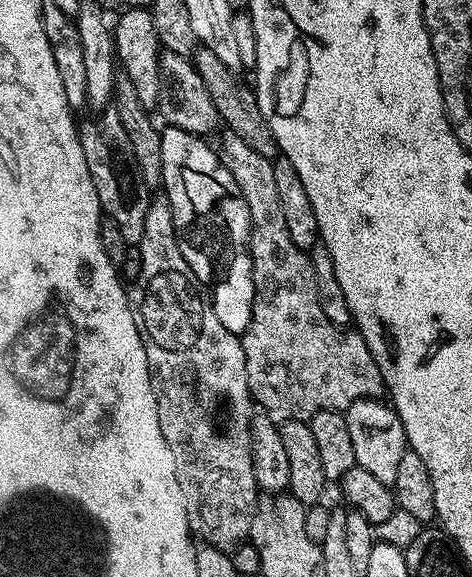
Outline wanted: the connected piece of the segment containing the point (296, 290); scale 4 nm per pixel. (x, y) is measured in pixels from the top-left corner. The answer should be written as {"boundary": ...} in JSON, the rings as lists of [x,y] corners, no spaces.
{"boundary":[[[224,134],[221,158],[223,166],[233,173],[245,205],[249,205],[251,222],[251,272],[255,282],[253,313],[241,338],[245,353],[245,373],[251,390],[252,400],[258,410],[264,411],[274,423],[284,423],[290,419],[309,421],[318,411],[346,412],[349,405],[358,399],[379,399],[384,394],[381,369],[364,341],[355,329],[344,329],[329,321],[321,313],[321,301],[313,277],[313,265],[308,252],[302,251],[289,237],[289,225],[285,225],[285,209],[281,209],[281,197],[277,194],[277,180],[273,178],[274,162],[266,159],[257,149],[245,145],[241,137]]]}

